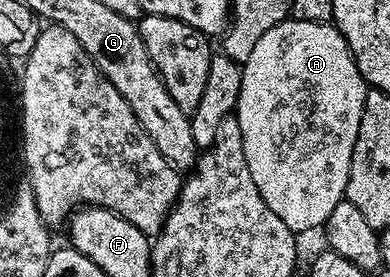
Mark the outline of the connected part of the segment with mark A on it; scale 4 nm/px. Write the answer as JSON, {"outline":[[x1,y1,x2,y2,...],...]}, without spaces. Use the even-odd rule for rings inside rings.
{"outline":[[294,18,283,20,258,40,253,54,249,54,249,58,243,63,241,94,233,115,241,126,241,142,245,142,245,162,249,162,249,174,253,174,253,183,257,186,261,198,265,198,265,206,269,206,269,210,273,210,273,214,277,214,277,218,281,218,281,222,285,222,285,226,289,226,291,232,302,234,310,228,322,229,324,222,329,218,329,213,333,211,333,206,337,206,337,202,346,197,349,166,353,162,353,146,357,142,357,130,361,126,361,114,365,110,368,91,369,85,363,79,361,70,357,70,357,62,345,38,331,22,318,24]]}

